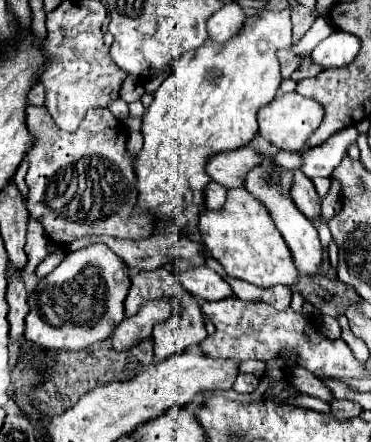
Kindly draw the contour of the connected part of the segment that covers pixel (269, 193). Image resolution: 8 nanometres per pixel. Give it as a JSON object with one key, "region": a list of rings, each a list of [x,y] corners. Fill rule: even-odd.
{"region":[[[259,153],[263,157],[263,161],[259,165],[255,165],[247,177],[245,177],[245,189],[265,205],[265,209],[269,211],[269,217],[273,219],[275,227],[281,231],[283,239],[287,241],[293,257],[295,257],[295,265],[299,269],[301,275],[317,275],[319,273],[319,261],[321,261],[321,243],[319,243],[319,235],[317,235],[317,229],[311,225],[311,221],[295,207],[293,199],[283,193],[283,187],[281,187],[281,173],[283,169],[275,163],[273,157],[267,157],[263,153]]]}

